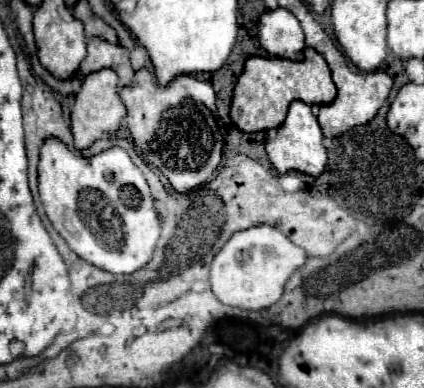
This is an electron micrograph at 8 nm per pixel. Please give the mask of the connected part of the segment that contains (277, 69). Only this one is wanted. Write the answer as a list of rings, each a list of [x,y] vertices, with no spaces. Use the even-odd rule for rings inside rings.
[[[305,48],[303,60],[285,60],[285,58],[263,58],[249,56],[245,68],[235,84],[233,102],[231,102],[231,120],[243,132],[261,132],[279,128],[283,124],[287,108],[293,100],[303,100],[305,104],[329,104],[335,100],[337,88],[331,78],[329,66],[321,54],[313,48]]]

